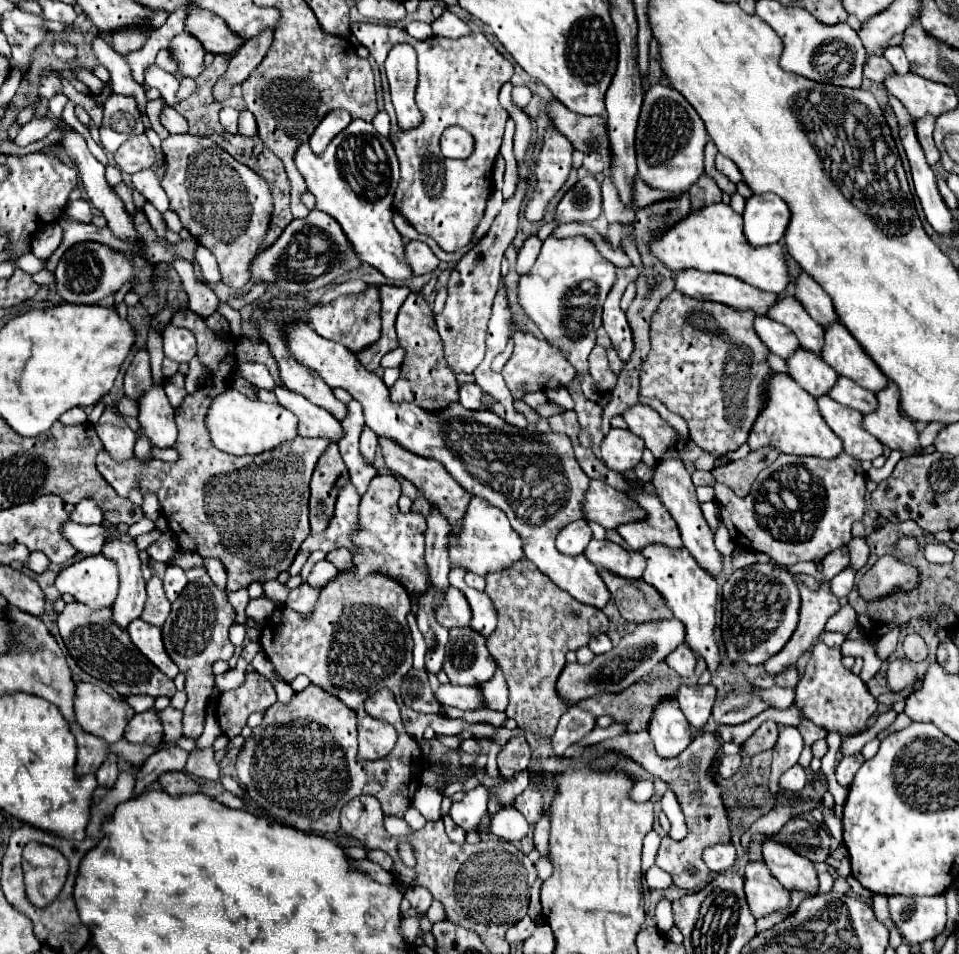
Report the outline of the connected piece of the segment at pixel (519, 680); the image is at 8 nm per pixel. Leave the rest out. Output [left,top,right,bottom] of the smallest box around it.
[485,558,607,738]

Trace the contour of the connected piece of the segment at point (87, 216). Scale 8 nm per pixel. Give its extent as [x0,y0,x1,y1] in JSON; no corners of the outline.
[65,198,93,224]

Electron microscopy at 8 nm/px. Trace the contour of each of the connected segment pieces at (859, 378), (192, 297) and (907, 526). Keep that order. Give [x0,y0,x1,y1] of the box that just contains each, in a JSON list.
[[823,324,889,392],[173,262,219,318],[857,520,935,578]]

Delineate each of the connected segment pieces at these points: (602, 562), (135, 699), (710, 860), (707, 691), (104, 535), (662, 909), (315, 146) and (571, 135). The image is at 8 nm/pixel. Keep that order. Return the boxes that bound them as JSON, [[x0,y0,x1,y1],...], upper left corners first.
[[585,540,645,580],[125,696,153,714],[703,844,735,872],[677,686,715,730],[63,522,115,556],[655,900,673,932],[309,110,351,154],[545,100,611,178]]

